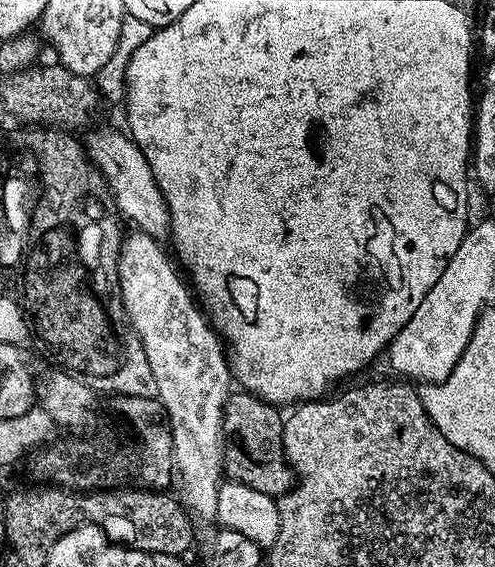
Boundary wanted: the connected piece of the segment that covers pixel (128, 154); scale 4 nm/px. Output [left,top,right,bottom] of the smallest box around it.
[82,128,172,242]

